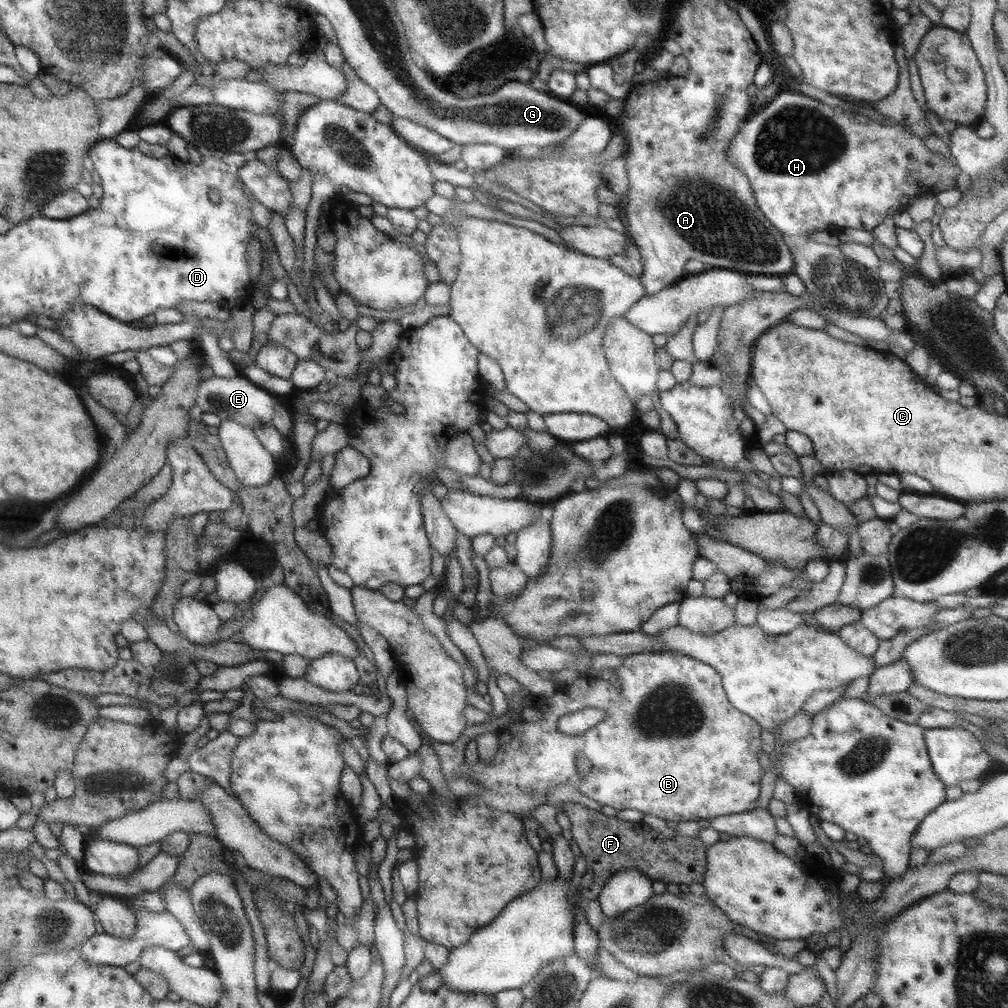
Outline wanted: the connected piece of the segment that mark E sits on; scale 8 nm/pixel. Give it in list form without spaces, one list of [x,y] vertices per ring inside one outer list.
[[[241,374],[232,379],[218,378],[214,375],[208,380],[201,380],[194,404],[202,409],[202,413],[211,412],[218,415],[222,421],[234,421],[254,430],[260,423],[273,424],[274,411],[280,406],[280,400],[276,398],[276,395],[257,386]]]

